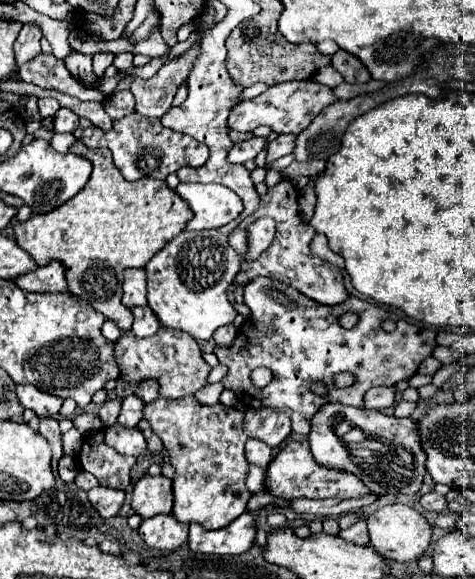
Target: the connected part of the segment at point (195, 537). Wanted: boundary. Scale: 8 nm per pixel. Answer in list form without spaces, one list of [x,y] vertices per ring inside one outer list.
[[[249,513],[239,515],[233,523],[219,531],[203,529],[199,523],[189,523],[191,551],[209,555],[239,555],[251,549],[255,541],[255,521]]]

